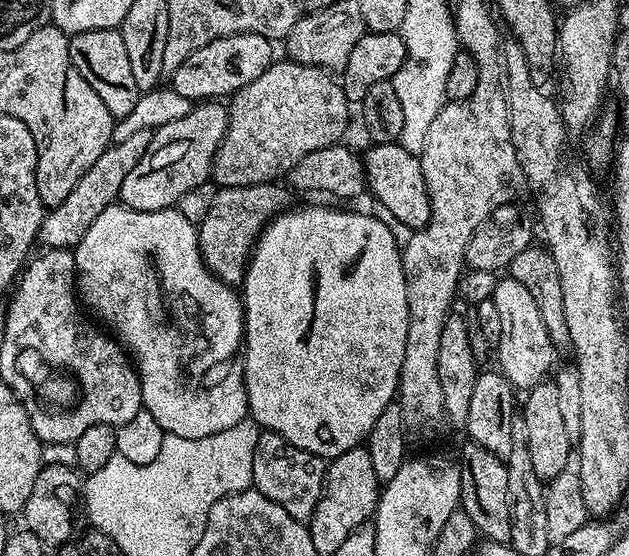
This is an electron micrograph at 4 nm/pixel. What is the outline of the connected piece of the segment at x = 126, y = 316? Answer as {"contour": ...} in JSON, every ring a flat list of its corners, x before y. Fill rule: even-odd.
{"contour":[[117,203,106,207,106,211,102,211,102,215,94,219,90,231,82,235,74,252,79,300,87,308,89,305,105,321,103,324,110,330,111,336,130,354,136,371,140,375,143,408,147,409,150,415,154,415,158,427,162,427,167,436,206,439,206,435,218,435,218,431,226,431,226,427,234,427,234,423,245,420,249,416,248,396,244,386,244,366,238,360,238,354,244,344,244,303,241,294,233,286,218,280,216,275,206,267,200,254,197,226,191,225,174,207,162,211,134,211,127,209,123,203]]}

